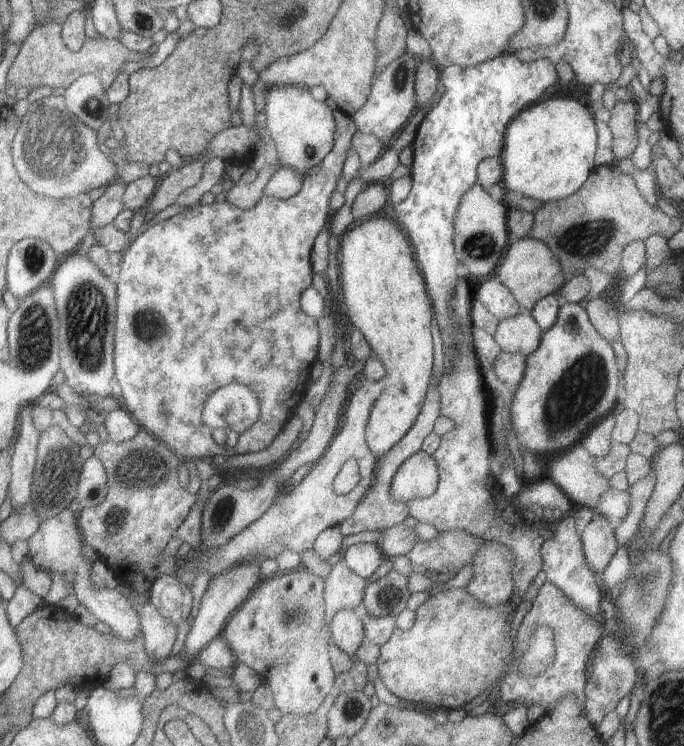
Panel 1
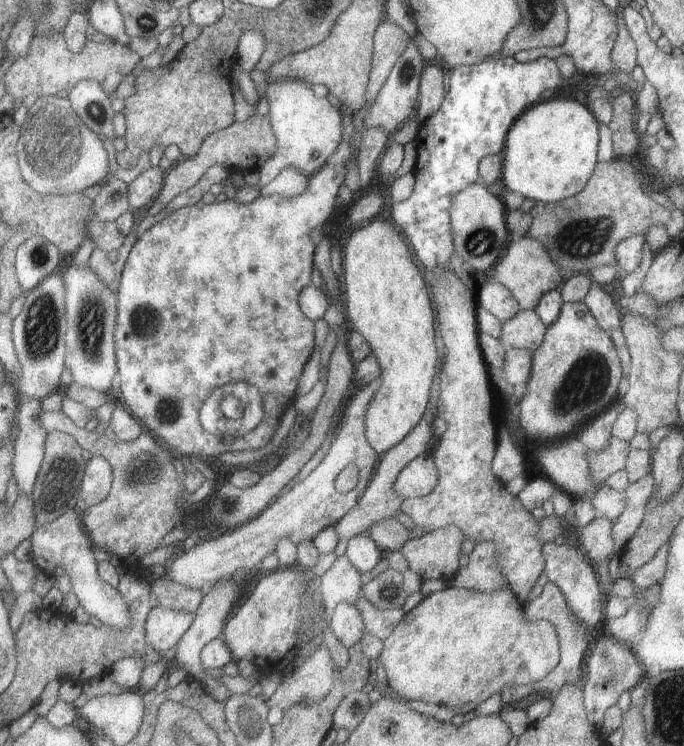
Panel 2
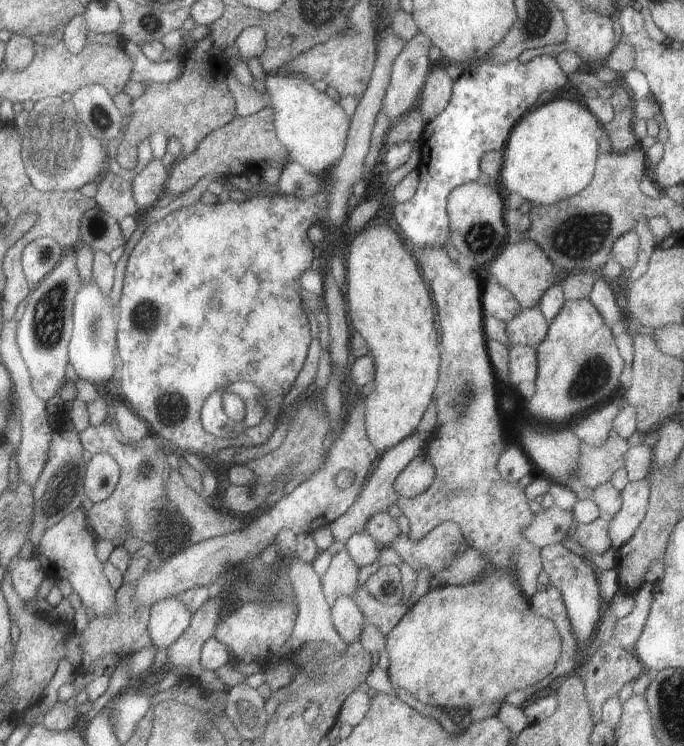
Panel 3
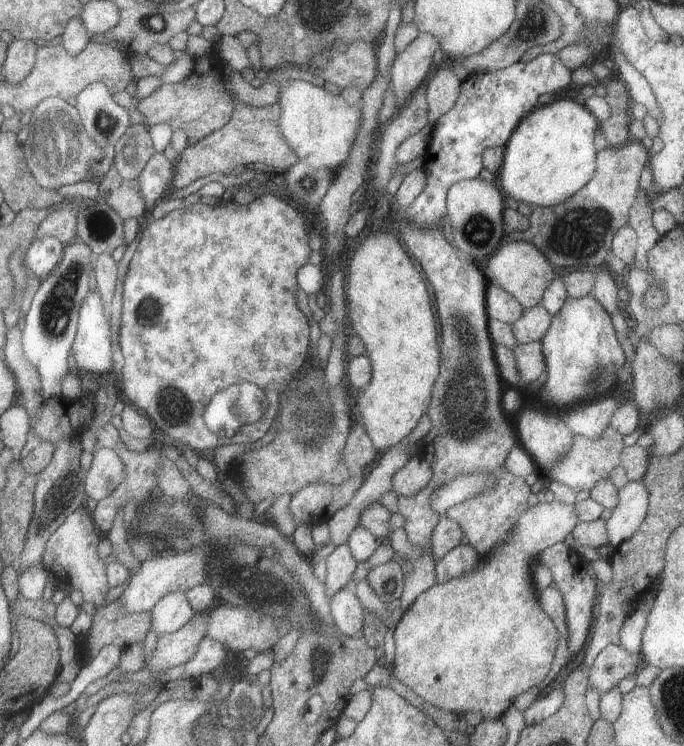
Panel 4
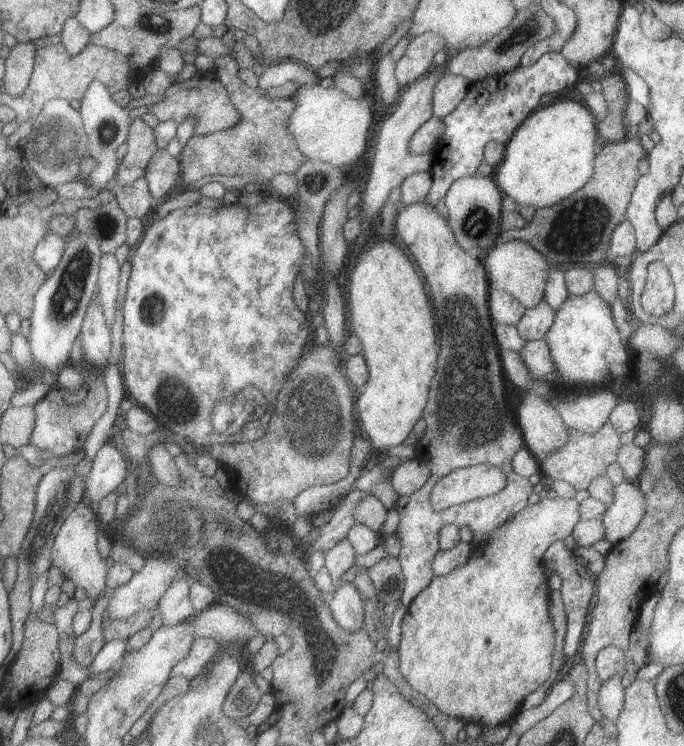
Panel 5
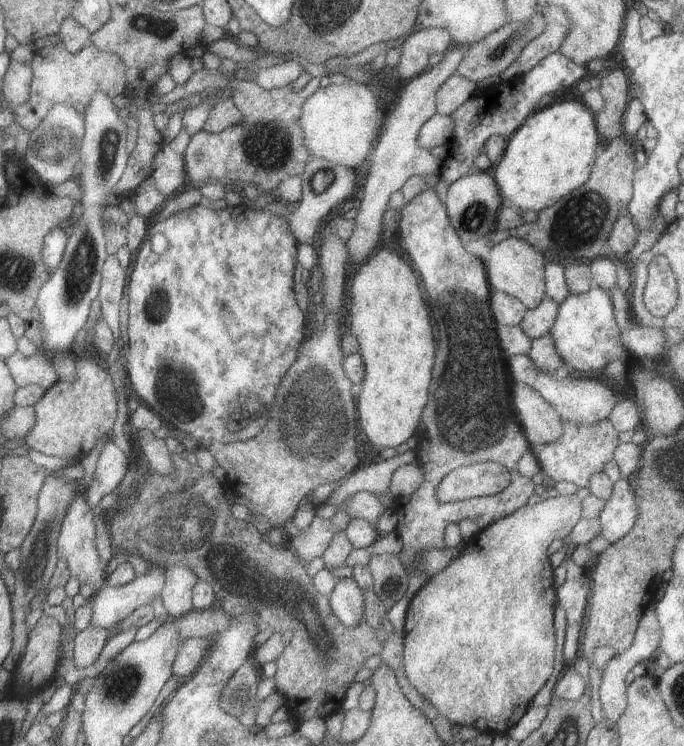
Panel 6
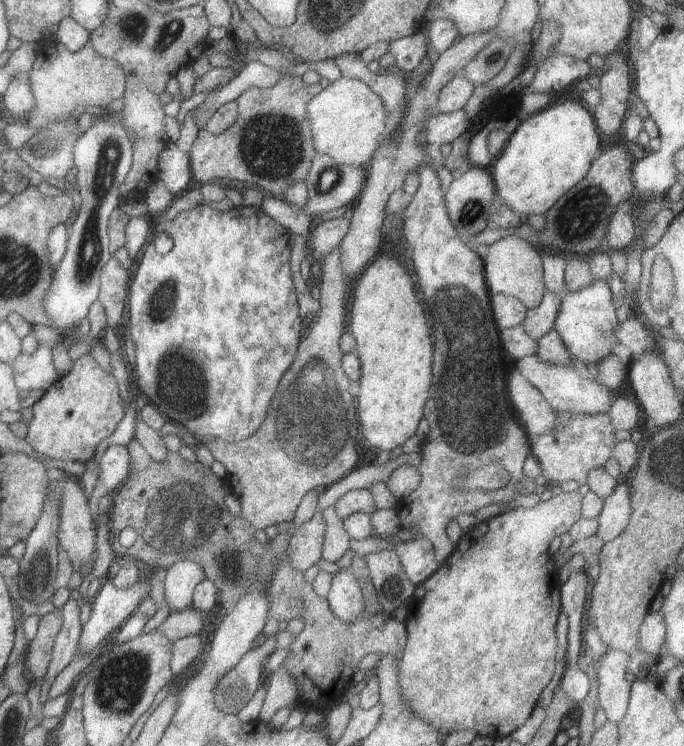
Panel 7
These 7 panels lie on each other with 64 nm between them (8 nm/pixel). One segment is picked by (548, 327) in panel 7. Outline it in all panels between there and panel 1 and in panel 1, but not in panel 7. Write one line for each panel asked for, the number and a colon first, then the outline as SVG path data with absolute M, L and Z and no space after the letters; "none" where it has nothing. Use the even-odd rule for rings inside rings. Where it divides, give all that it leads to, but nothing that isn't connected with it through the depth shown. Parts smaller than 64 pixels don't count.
1: M521 310L521 314L499 322L493 334L493 340L501 346L503 352L521 352L529 356L539 348L541 336L543 336L543 330L539 328L531 312Z
2: M519 310L511 320L503 322L501 344L503 348L525 348L535 352L545 338L547 326L535 310Z
3: M523 308L513 320L507 322L511 346L539 346L545 340L547 330L549 322L539 308Z
4: M543 304L535 308L527 308L521 312L521 316L511 324L511 330L515 332L515 338L519 344L535 344L541 342L545 332L551 326L551 314L545 310Z
5: M541 300L533 310L527 310L523 318L517 322L517 332L525 342L535 342L545 338L549 328L553 326L555 320L555 310L547 300Z
6: M545 294L541 304L535 310L527 310L527 314L525 314L525 318L521 320L519 326L521 326L521 330L525 332L527 338L537 340L537 338L551 332L553 322L557 318L557 312L559 312L559 304Z

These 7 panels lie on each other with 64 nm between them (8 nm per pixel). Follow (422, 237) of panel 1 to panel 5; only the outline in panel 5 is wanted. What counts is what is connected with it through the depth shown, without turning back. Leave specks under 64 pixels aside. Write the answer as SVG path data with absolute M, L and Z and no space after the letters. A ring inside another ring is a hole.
M559 52L543 54L531 68L515 68L503 76L487 78L483 82L475 82L469 86L465 98L457 104L457 108L443 118L445 132L433 150L433 166L431 178L433 186L425 196L425 202L437 204L445 198L449 186L455 180L475 176L481 162L483 150L487 142L501 142L507 144L513 132L521 126L521 122L539 108L539 98L549 92L559 92L563 88L571 88L581 80L581 70L571 66L571 62L561 56Z

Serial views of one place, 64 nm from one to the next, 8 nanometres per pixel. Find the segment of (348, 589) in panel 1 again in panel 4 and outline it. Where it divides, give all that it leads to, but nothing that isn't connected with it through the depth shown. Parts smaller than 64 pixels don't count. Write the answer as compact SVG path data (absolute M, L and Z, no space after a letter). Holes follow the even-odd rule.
M341 544L337 546L327 558L327 580L325 580L325 588L327 588L327 596L331 598L333 594L337 594L339 590L343 590L345 586L353 586L351 584L351 572L357 568L357 560L353 558L353 552L349 548L349 544Z

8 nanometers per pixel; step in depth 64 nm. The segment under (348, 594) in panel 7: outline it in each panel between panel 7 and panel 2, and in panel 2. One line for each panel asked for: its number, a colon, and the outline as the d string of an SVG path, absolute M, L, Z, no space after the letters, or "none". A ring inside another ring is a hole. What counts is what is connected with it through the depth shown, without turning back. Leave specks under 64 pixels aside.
2: M345 600L335 604L335 608L331 612L331 628L333 628L335 638L345 648L349 648L353 644L359 644L359 640L365 632L365 626L363 626L363 620L361 620L361 614L359 614L357 606L349 604Z
3: M339 596L331 606L331 620L339 636L349 642L357 642L365 630L365 616L359 610L359 604L351 596Z
4: M345 586L337 594L329 598L333 626L339 630L339 634L361 638L365 628L365 608L361 606L359 596L355 596L353 586Z
5: M339 582L331 598L327 598L333 620L349 632L357 632L365 624L365 604L357 586L351 582Z
6: M353 576L337 580L335 588L329 594L329 606L343 626L359 626L365 616L363 588L353 580Z

